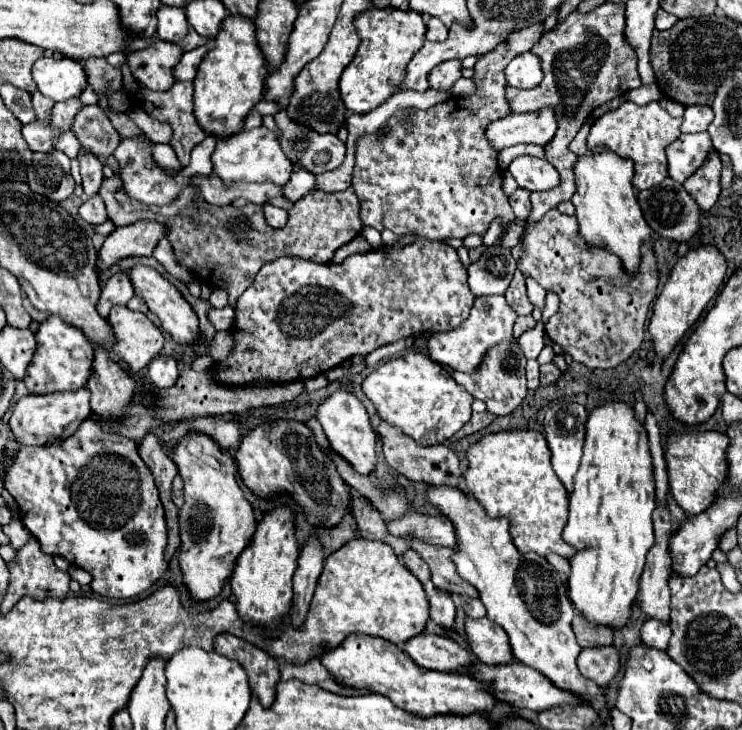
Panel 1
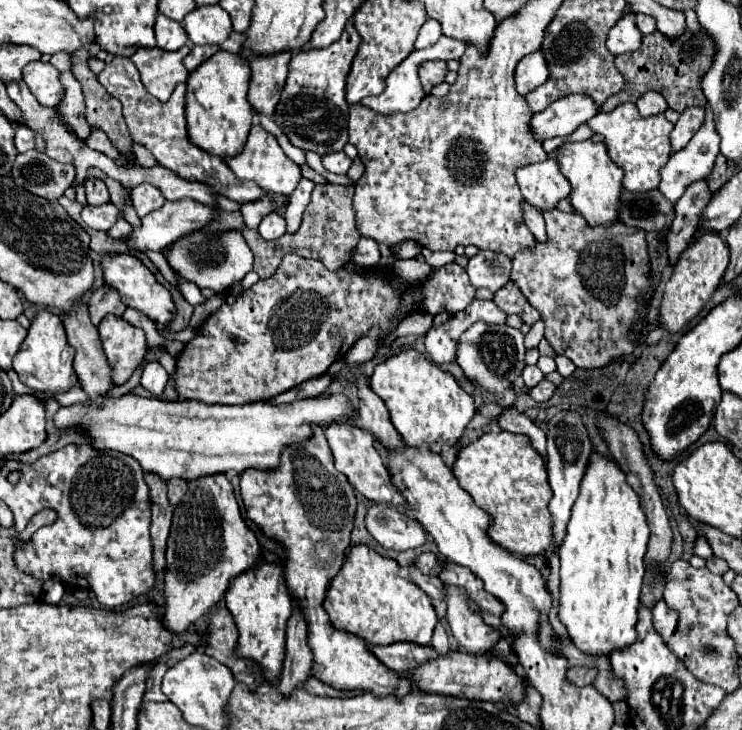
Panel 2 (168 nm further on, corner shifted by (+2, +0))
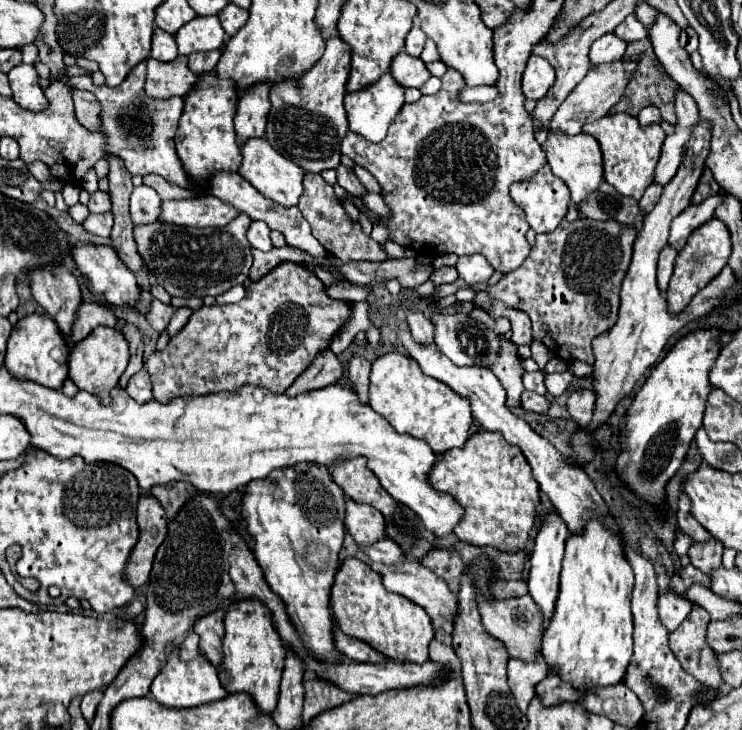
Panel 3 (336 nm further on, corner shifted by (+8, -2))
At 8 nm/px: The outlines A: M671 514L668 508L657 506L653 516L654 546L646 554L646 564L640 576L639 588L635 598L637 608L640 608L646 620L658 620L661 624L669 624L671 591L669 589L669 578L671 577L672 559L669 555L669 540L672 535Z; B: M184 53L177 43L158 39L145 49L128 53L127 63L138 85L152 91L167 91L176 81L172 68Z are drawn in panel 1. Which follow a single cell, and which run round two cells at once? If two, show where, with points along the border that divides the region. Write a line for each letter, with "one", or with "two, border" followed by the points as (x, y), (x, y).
A: one
B: one

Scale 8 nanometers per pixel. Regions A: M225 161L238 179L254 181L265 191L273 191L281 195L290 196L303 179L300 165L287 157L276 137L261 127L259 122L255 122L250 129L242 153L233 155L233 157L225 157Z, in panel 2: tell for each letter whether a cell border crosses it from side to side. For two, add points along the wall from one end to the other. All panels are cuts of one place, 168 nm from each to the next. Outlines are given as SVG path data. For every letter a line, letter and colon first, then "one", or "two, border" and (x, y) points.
A: one

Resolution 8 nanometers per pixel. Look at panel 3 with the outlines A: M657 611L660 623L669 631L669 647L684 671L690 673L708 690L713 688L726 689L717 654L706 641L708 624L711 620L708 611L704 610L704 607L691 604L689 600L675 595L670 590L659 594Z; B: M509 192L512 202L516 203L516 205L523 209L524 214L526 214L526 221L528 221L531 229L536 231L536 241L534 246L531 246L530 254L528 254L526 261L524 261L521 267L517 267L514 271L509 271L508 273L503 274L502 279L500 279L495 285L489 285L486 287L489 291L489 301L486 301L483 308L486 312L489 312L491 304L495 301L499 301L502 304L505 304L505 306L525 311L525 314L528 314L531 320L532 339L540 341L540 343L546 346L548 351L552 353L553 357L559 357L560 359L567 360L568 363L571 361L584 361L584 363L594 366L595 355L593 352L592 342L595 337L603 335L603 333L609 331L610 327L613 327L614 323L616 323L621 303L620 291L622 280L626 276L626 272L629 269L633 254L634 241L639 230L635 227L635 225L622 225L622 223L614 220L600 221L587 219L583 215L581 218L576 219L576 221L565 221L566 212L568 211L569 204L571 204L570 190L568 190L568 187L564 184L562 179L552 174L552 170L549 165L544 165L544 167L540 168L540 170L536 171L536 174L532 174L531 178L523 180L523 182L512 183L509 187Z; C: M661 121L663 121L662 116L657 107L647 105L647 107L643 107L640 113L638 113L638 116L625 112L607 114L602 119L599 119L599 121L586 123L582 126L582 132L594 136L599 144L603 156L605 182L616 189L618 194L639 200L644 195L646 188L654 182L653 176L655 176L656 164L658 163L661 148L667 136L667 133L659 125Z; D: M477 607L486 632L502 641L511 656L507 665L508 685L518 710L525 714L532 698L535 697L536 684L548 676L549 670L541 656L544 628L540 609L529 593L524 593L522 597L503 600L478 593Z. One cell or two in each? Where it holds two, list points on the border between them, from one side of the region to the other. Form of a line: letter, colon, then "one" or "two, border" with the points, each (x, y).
A: two, border (691, 604), (687, 617), (669, 633)
B: two, border (564, 220), (553, 230), (537, 234)
C: two, border (637, 116), (637, 120), (643, 125), (652, 122), (658, 123)
D: two, border (540, 656), (529, 661), (519, 657), (511, 658)

